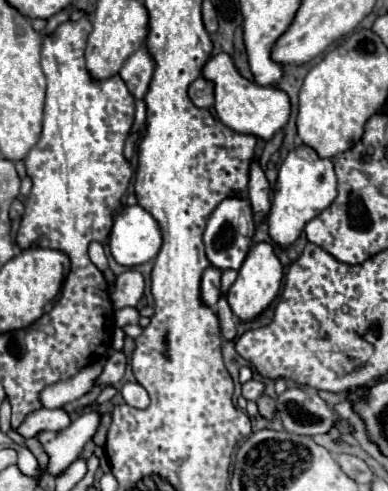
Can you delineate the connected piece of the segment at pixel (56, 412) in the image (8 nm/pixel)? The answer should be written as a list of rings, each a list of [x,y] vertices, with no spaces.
[[[41,407],[39,411],[35,411],[35,413],[31,413],[29,417],[27,417],[27,421],[17,429],[23,437],[33,437],[33,435],[37,435],[39,431],[53,431],[53,433],[59,433],[59,431],[63,431],[63,429],[67,429],[67,425],[69,425],[71,421],[69,421],[69,415],[67,415],[67,411],[63,411],[63,409],[45,409],[45,407]]]

